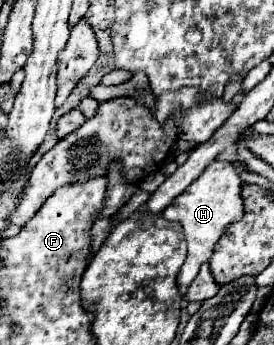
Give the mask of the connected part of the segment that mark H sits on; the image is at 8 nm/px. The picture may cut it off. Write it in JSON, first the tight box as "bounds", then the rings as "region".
{"bounds":[163,161,243,289],"region":[[[213,161],[191,185],[189,191],[183,191],[165,211],[163,217],[167,221],[177,221],[183,227],[183,235],[187,241],[187,259],[179,271],[177,285],[181,289],[189,287],[189,283],[197,277],[199,267],[209,261],[211,251],[217,243],[217,239],[225,233],[225,229],[241,219],[243,211],[243,199],[241,199],[241,185],[237,171],[229,161]]]}

